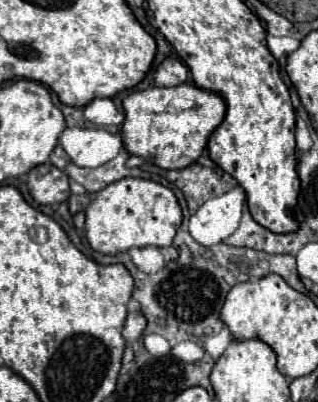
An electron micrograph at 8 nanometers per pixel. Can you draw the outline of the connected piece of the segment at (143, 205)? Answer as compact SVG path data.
M127 178L109 184L103 192L93 196L85 214L87 240L93 250L103 254L117 254L143 246L171 246L173 236L181 226L181 206L173 190L145 178Z

